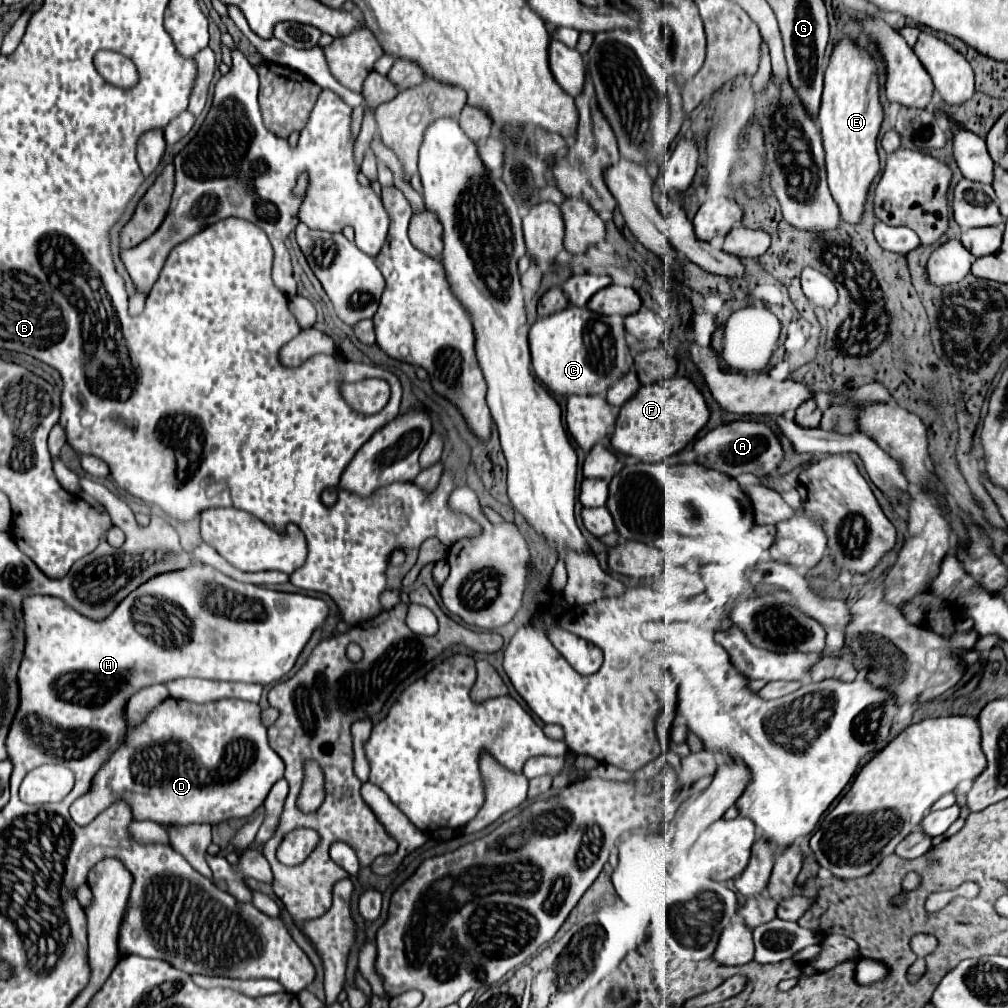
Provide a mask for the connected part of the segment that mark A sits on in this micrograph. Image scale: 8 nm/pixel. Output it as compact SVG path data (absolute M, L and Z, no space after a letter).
M733 421L721 427L715 427L705 437L697 439L693 445L697 453L697 463L715 471L721 471L729 477L739 477L741 473L753 473L757 477L765 477L777 469L783 457L783 447L777 433L761 421Z

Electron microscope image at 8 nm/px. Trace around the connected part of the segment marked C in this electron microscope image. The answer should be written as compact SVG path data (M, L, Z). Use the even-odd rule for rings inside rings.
M569 305L567 309L553 313L545 319L539 319L529 329L529 347L533 359L533 373L541 383L555 395L601 395L611 385L615 385L623 373L631 371L633 359L629 355L629 347L625 343L625 329L617 319L601 315L601 329L591 329L593 319L585 319L579 307Z

